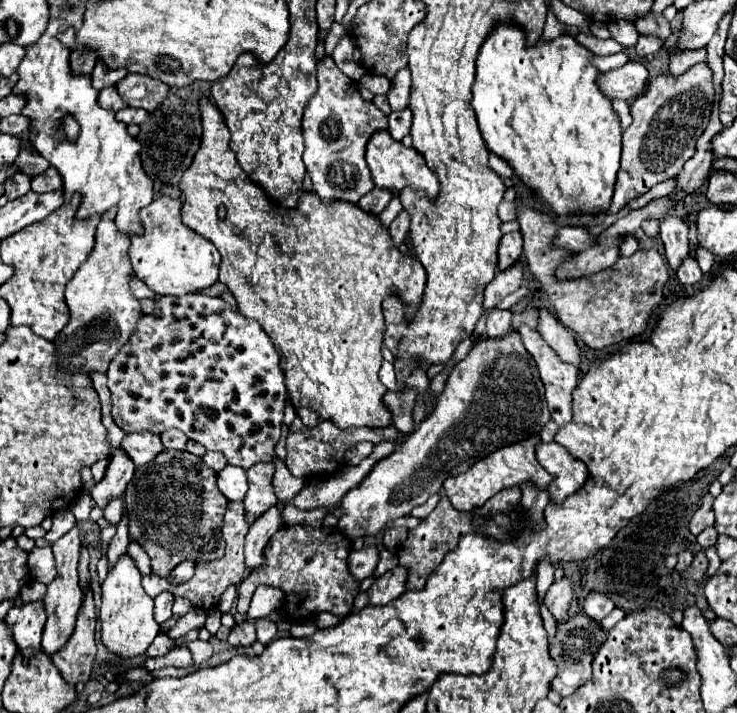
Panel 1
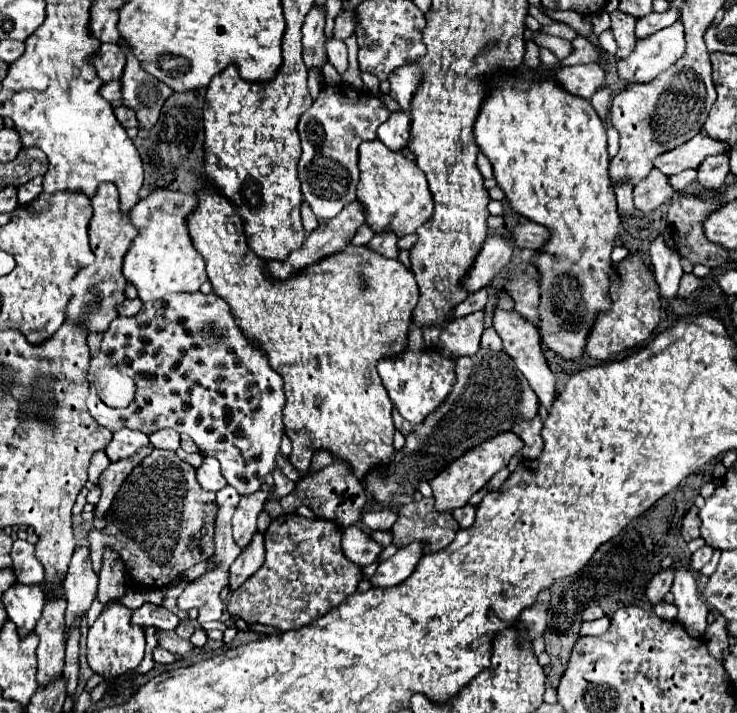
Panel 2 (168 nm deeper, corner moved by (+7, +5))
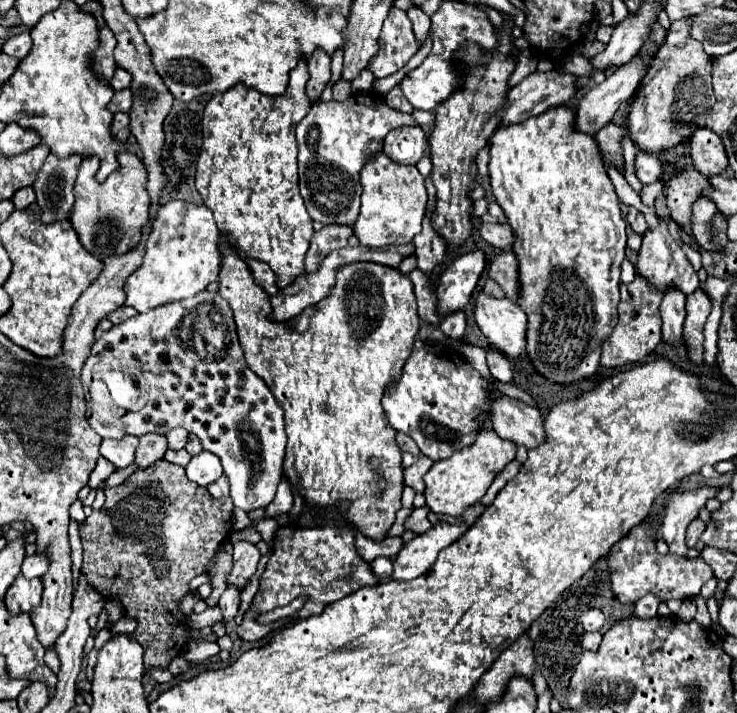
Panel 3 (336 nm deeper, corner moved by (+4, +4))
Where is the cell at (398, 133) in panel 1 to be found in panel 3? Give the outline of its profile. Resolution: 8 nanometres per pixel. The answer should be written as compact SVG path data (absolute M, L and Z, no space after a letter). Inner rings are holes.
M399 127L385 137L383 153L399 165L417 165L425 149L427 139L421 127Z

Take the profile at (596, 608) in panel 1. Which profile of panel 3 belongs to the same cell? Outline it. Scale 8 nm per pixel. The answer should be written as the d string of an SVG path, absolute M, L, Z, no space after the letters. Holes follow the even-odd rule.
M587 609L581 617L581 625L585 631L601 631L605 623L605 617L599 609Z

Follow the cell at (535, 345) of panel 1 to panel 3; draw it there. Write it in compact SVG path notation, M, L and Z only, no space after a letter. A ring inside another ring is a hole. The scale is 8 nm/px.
M481 291L477 295L473 313L481 333L497 349L501 349L511 359L519 359L521 355L525 355L527 315L515 301L507 297L495 299Z

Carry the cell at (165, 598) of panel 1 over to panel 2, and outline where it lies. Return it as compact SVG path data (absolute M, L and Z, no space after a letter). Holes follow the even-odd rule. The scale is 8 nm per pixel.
M152 602L142 604L138 610L132 614L132 624L140 626L156 626L160 630L174 630L178 626L178 616L166 610L164 606L156 606Z

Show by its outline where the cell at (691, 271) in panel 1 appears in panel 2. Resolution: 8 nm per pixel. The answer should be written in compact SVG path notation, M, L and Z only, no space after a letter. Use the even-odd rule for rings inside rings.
M684 274L682 280L680 280L680 290L678 290L678 296L688 296L690 292L694 292L698 288L700 280L694 276L694 274Z

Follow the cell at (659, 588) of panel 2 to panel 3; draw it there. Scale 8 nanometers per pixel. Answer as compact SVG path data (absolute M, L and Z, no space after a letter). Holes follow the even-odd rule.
M647 595L647 597L643 597L643 599L639 599L639 601L635 603L635 611L633 611L633 615L639 617L639 619L651 619L651 617L657 615L657 607L659 607L659 603L661 603L661 601L659 601L657 597Z

